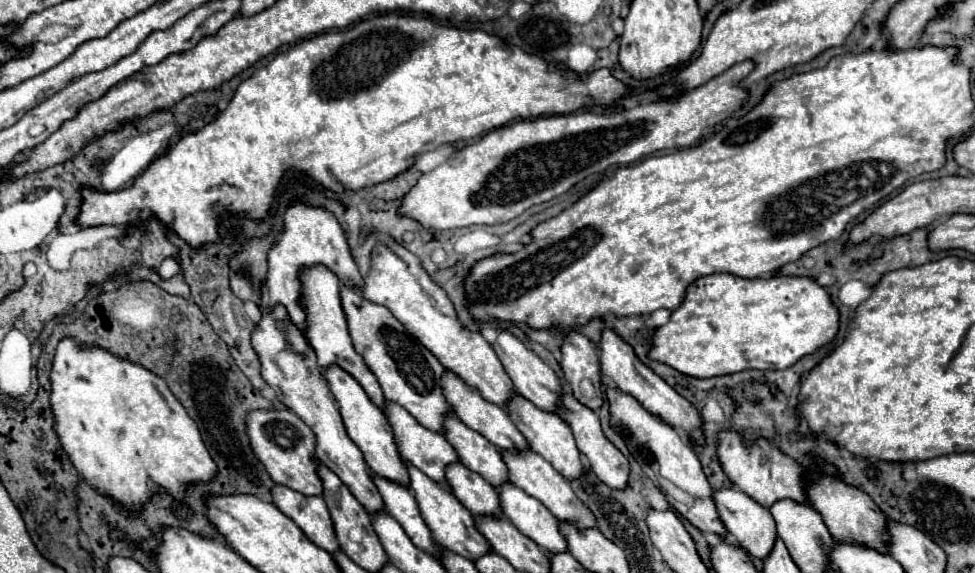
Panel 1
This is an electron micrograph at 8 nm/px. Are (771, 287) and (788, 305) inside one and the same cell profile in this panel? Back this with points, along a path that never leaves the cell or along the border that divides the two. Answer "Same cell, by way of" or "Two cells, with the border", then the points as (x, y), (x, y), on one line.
Same cell, by way of (777, 300)

